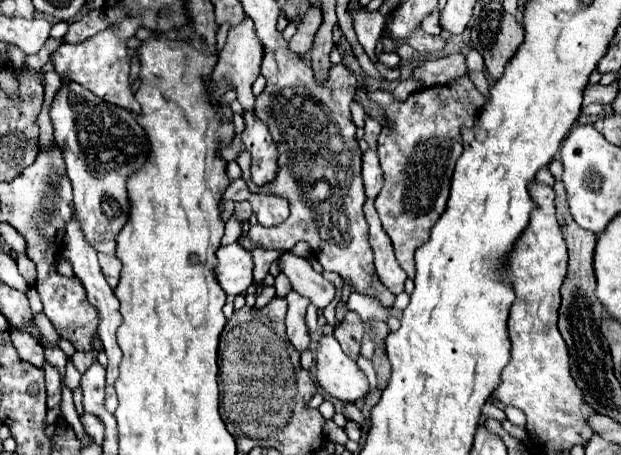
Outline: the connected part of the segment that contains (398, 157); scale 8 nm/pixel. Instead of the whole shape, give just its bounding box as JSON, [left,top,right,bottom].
[367,76,483,278]

